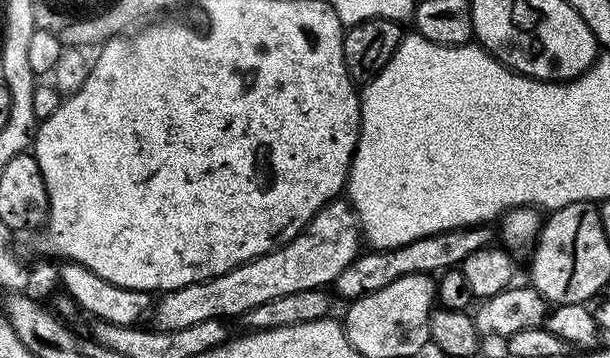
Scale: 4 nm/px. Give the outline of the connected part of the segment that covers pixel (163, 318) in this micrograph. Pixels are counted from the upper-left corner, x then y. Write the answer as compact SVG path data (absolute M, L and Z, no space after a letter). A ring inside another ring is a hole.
M344 199L331 201L320 208L318 215L314 215L314 219L310 219L308 226L294 239L270 250L266 255L250 259L205 281L161 292L150 310L151 328L158 331L182 331L182 327L194 327L194 323L203 323L205 319L240 319L246 311L262 303L270 303L270 299L278 299L278 295L324 289L331 286L351 265L361 249L360 220L351 204Z

